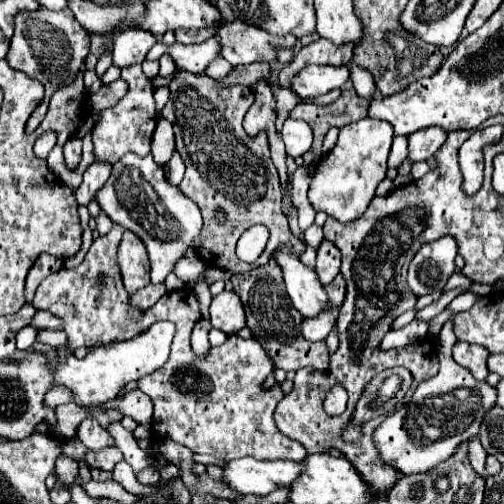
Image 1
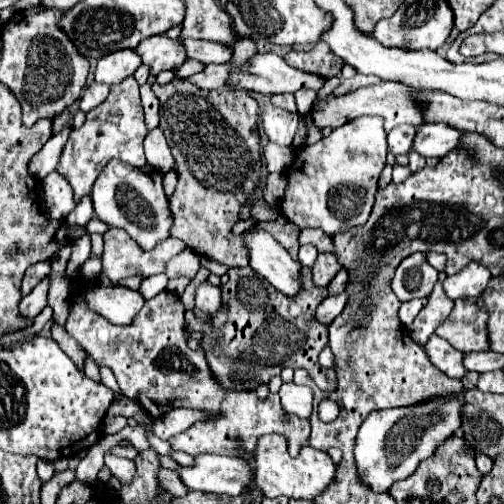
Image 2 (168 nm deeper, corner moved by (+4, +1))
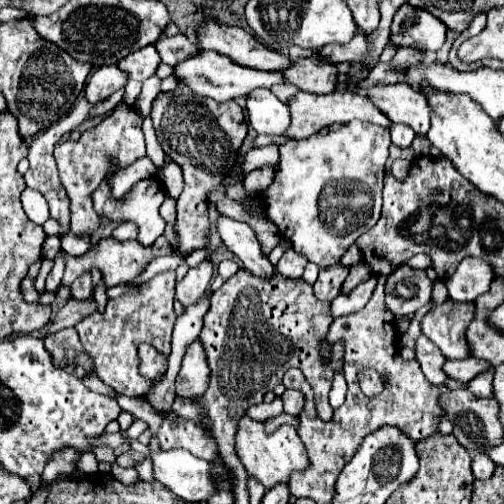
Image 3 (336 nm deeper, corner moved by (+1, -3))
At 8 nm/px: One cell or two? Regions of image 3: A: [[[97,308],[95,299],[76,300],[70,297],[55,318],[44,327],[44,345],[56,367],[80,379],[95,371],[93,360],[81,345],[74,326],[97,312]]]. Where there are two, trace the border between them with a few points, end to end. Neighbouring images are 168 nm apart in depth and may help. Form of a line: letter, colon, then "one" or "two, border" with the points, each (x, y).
A: two, border (73, 327), (66, 327), (46, 336)

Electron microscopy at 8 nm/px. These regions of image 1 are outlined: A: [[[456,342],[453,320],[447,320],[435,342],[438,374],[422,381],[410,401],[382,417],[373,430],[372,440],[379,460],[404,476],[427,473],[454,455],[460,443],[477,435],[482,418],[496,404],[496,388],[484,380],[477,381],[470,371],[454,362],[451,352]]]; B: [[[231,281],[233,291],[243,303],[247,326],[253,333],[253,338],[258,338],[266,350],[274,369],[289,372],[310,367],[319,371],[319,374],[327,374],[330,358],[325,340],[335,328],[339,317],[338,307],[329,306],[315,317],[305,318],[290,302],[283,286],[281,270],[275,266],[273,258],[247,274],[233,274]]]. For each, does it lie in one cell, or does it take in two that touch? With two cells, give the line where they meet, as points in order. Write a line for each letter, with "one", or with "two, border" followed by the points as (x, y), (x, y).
A: one
B: two, border (304, 317), (300, 324), (302, 335), (308, 340), (322, 340), (324, 342)

